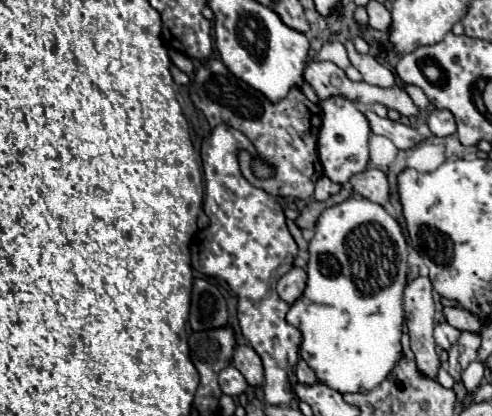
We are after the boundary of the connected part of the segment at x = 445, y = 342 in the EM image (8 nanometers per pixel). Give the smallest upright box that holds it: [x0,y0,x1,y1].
[434,321,460,351]

